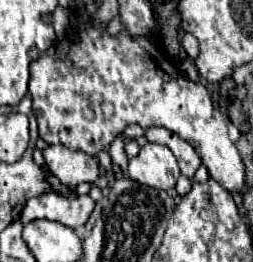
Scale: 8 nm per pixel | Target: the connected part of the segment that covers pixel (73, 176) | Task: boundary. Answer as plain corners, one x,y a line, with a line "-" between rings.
53,144
43,150
47,168
65,184
77,186
81,182
93,184
93,158
85,152
71,152
63,144

